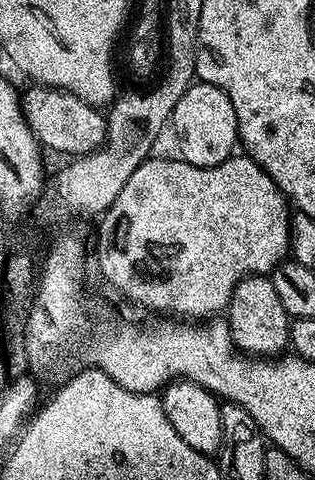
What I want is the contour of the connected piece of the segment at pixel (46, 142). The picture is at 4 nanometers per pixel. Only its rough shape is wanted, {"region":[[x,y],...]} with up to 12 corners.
{"region":[[31,84],[23,115],[40,147],[93,154],[106,117],[64,90]]}

